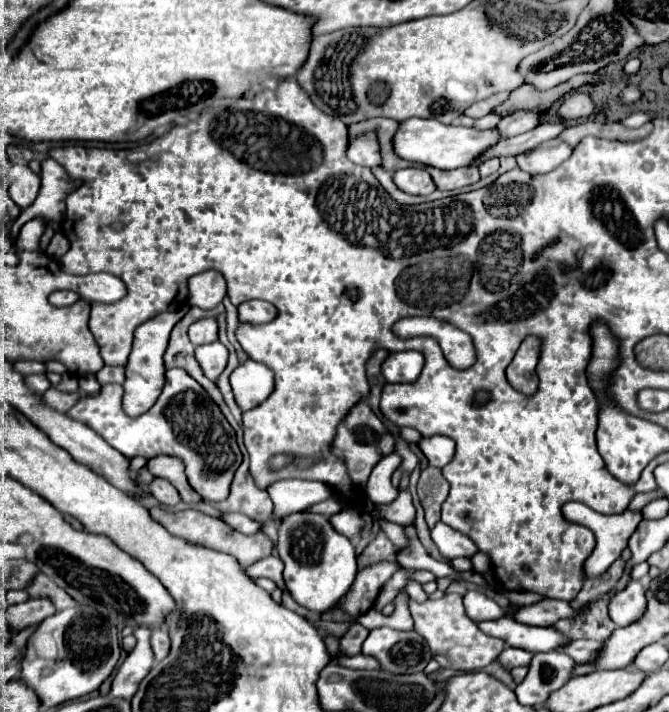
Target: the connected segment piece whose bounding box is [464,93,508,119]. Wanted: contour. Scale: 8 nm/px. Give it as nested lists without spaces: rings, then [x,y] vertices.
[[[498,93],[498,95],[492,95],[492,97],[486,97],[486,99],[482,99],[482,101],[478,101],[478,103],[474,103],[472,107],[468,107],[464,113],[468,115],[468,117],[474,117],[474,119],[478,119],[478,117],[484,117],[484,115],[488,115],[496,105],[500,105],[504,99],[508,97],[508,93]]]

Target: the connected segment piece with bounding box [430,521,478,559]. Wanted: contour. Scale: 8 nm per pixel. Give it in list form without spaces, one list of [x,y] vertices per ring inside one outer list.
[[[438,521],[436,527],[432,529],[432,541],[436,543],[438,551],[446,557],[446,559],[456,559],[456,557],[472,557],[478,549],[472,543],[472,539],[468,539],[466,535],[454,531],[452,527],[448,527],[446,523]]]

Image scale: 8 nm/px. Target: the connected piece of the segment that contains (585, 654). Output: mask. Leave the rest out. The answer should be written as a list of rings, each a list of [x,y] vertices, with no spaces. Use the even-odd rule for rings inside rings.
[[[566,641],[558,651],[568,653],[576,663],[584,663],[592,657],[592,653],[600,647],[596,641]]]

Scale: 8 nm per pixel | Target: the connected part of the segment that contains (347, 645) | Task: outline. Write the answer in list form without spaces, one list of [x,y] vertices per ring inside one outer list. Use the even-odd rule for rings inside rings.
[[[352,623],[350,629],[338,639],[340,645],[340,653],[352,657],[358,655],[362,651],[362,643],[368,637],[368,629],[364,629],[360,623]]]

